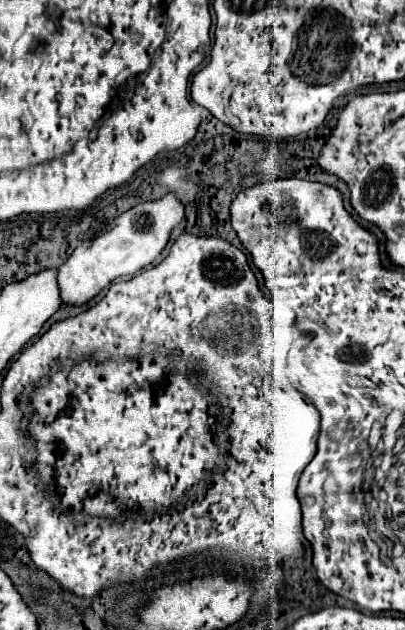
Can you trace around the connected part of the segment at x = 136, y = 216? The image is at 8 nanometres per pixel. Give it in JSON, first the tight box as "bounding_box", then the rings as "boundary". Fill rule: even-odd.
{"bounding_box":[58,195,184,305],"boundary":[[[164,195],[158,201],[140,203],[126,213],[118,215],[104,233],[84,241],[74,249],[74,253],[58,267],[58,289],[62,305],[84,305],[94,299],[108,283],[118,277],[134,275],[142,267],[148,267],[166,247],[170,231],[184,219],[184,205],[172,195]]]}

